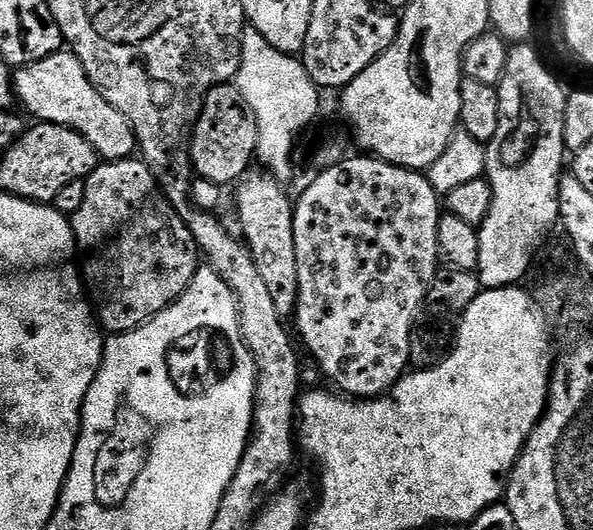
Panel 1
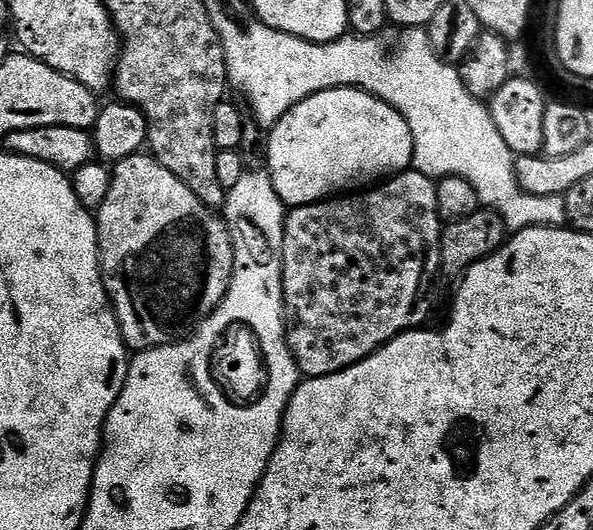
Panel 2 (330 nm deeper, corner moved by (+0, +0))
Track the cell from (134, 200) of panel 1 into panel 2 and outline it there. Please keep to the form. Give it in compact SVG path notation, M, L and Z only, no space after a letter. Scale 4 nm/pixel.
M137 154L115 161L106 202L95 209L94 219L100 247L100 277L108 301L116 310L120 336L133 353L191 336L224 300L234 266L232 234L227 223L206 207L186 182L159 164L155 156Z

